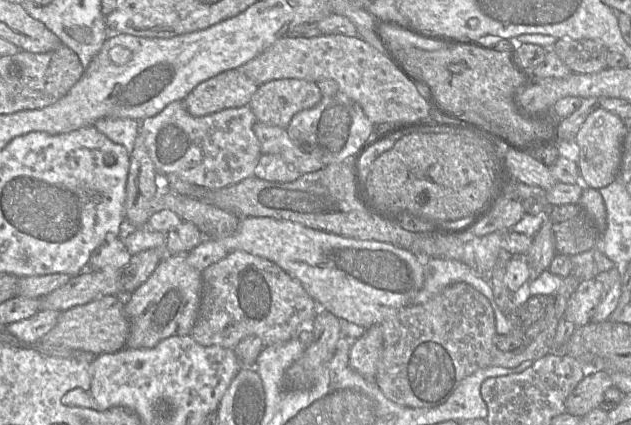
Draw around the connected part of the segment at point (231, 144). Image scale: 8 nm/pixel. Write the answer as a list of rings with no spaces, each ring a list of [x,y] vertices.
[[[183,100],[173,101],[160,113],[141,121],[142,134],[151,161],[160,176],[174,174],[181,179],[206,189],[221,189],[254,176],[261,156],[259,141],[253,126],[256,118],[246,105],[224,109],[202,117],[193,117],[186,110]]]

